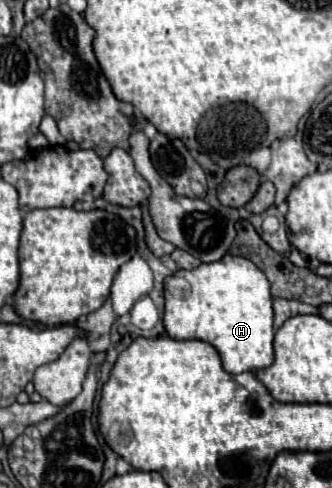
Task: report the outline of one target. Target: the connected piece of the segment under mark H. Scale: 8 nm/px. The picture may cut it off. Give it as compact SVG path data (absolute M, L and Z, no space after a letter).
M225 255L219 261L213 263L201 263L197 269L179 269L173 275L180 277L190 285L190 295L186 297L176 297L165 289L164 281L164 313L162 316L163 325L167 335L171 339L201 339L211 343L223 361L223 367L227 373L245 373L245 371L255 371L269 367L275 361L275 351L273 351L273 297L271 297L271 285L265 277L265 273L245 257L233 257Z

